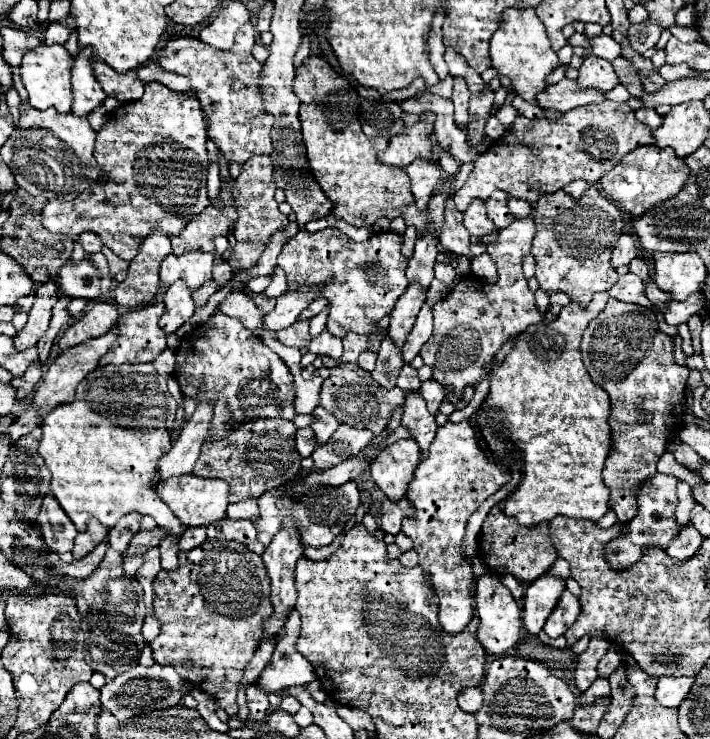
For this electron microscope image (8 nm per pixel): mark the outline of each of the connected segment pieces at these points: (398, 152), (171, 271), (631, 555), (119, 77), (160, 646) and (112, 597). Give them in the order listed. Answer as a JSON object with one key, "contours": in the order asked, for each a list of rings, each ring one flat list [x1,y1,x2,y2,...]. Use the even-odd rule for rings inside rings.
{"contours":[[[432,112,422,114,414,126,406,126,402,134,396,134,388,140,388,148,384,152,378,152,378,160,402,170,416,158,430,160,434,148,434,142,430,140,430,134,434,130,434,118,436,116]],[[186,252,182,256,168,254,160,266,160,282,170,286,176,280,184,280,190,290,200,288,212,278,214,254,206,252]],[[656,472,652,478,648,478,646,482,640,484,640,488,636,490,636,498,638,498,638,512,636,516,624,524,624,530,618,538,610,540,604,548,604,556,610,564,612,570,626,570,632,564,636,564,646,548,668,548,668,544,672,542,672,538,676,538,676,534,680,534,680,526,676,524,674,512,676,512,676,478,674,476,666,476]],[[94,62,92,70,102,90,108,96,114,96,118,102,134,102,142,98,144,84,136,78,134,70,130,70,128,74,116,74,114,70,108,70,104,62]],[[208,540,190,552,180,552,178,558,180,564,176,570,160,570,154,580,154,614,162,624,160,634,150,642,154,660,162,666,174,666,174,670,182,678,188,678,194,688,214,696,228,716,236,716,236,688,240,686,244,666,250,662,260,642,264,618,272,614,268,574,262,558,240,542]],[[108,550,98,570,88,580,64,578,56,582,56,590,72,594,76,598,78,612,82,614,82,630,84,630,84,658,88,664,104,674,106,678,116,678,118,674,130,670,138,664,138,656,146,646,142,638,142,624,146,616,144,608,144,592,136,578,130,578,122,570,122,558,118,552]]]}

